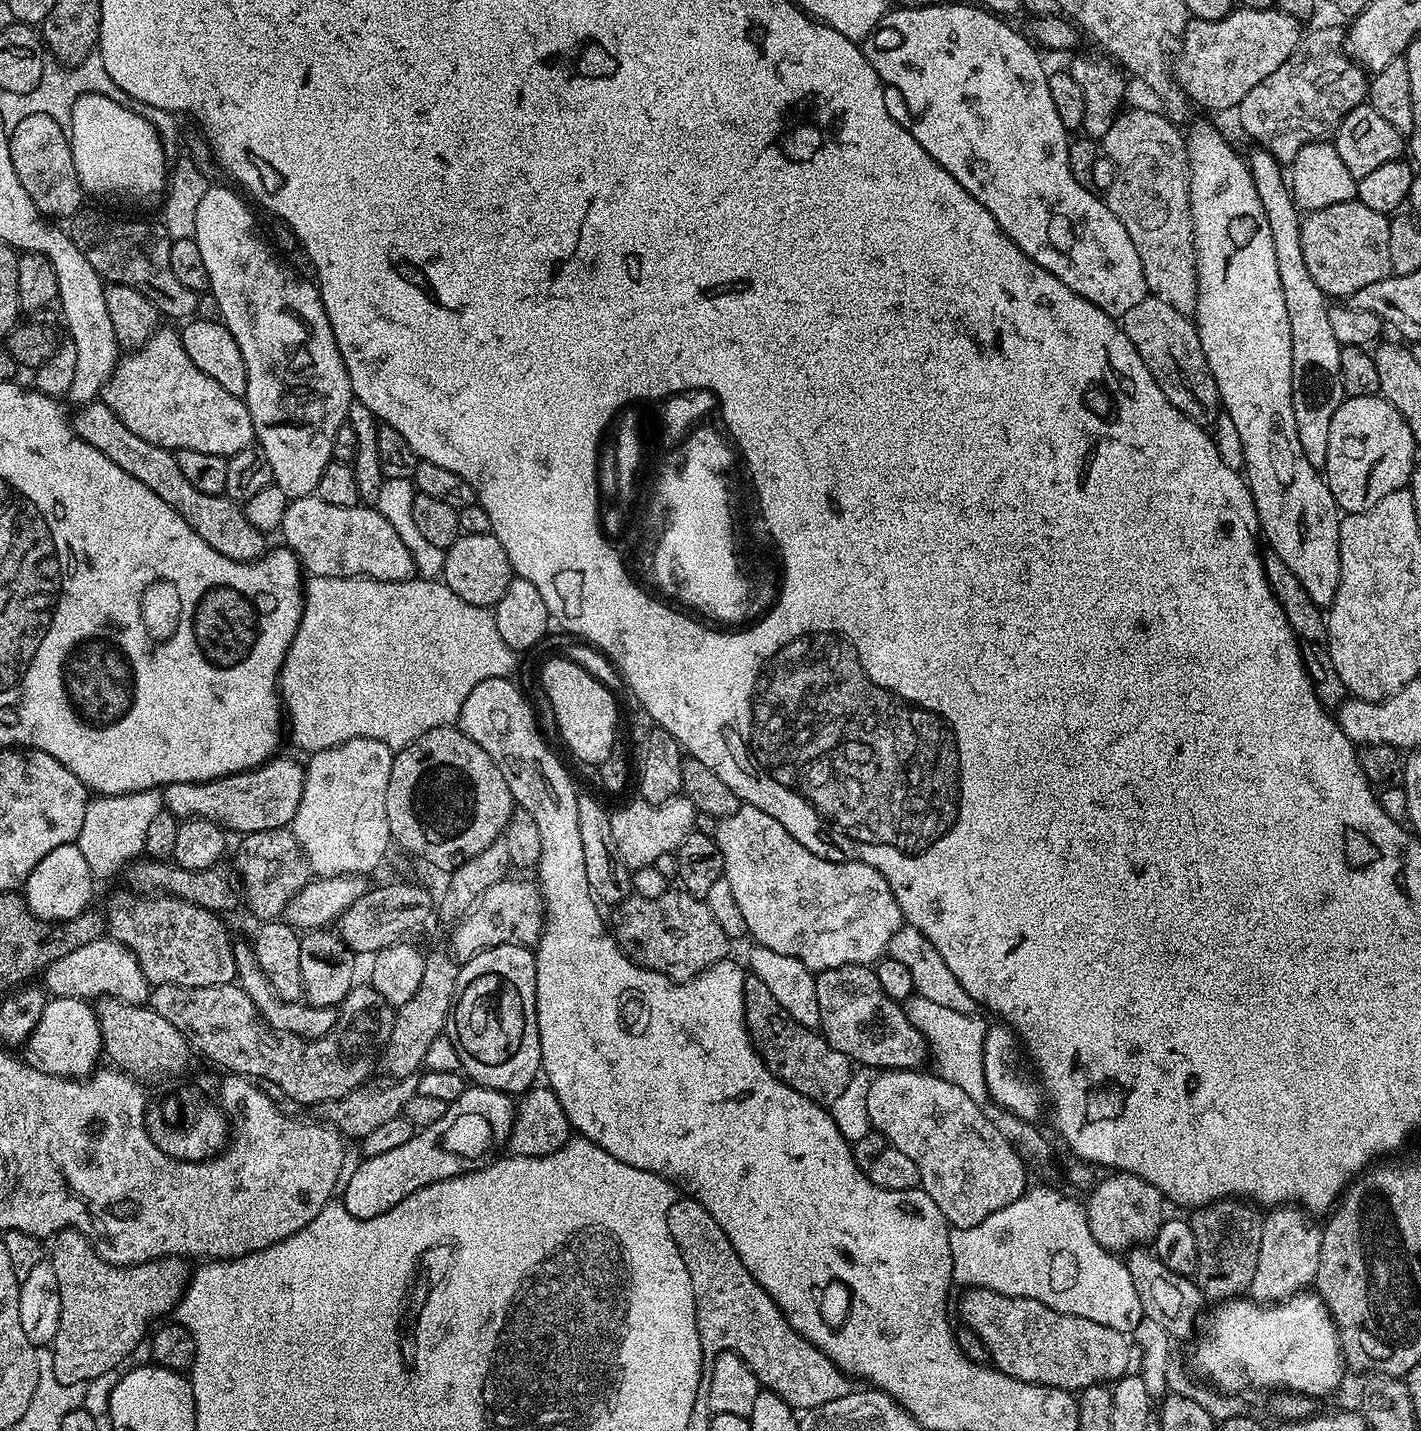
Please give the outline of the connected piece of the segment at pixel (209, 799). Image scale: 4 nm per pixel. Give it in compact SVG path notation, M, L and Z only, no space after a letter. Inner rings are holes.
M277 754L256 768L217 780L165 784L162 789L164 811L174 814L179 821L193 818L209 820L229 833L247 834L287 828L294 814L298 814L298 802L302 802L304 769L301 761L299 764L296 760L287 760L283 754Z

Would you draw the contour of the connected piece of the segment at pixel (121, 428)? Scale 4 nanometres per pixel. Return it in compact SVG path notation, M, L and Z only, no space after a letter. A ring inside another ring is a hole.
M103 402L96 404L84 404L77 410L76 416L71 417L70 423L72 431L82 438L94 450L102 450L105 460L114 462L114 466L122 466L126 474L134 474L138 482L150 486L162 502L174 506L186 522L194 530L194 534L199 534L205 542L210 542L218 554L222 554L231 560L259 560L265 555L264 548L265 533L260 532L250 522L246 522L246 514L243 507L235 500L229 500L227 496L221 494L202 494L202 490L194 490L190 486L190 481L184 477L182 470L178 466L175 455L169 449L158 446L154 442L146 442L146 438L138 438L138 434L133 434L130 429L106 406Z

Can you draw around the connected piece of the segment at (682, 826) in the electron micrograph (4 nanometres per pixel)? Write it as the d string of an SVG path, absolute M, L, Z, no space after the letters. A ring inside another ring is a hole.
M683 794L670 798L664 804L647 804L633 799L633 804L611 813L610 830L614 833L614 846L618 846L618 858L622 858L629 870L651 868L663 856L671 857L686 842L696 826L697 810Z

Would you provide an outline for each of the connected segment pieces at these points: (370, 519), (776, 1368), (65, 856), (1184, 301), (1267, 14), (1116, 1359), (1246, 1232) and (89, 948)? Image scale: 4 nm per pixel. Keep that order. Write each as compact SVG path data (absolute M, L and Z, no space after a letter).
M314 494L311 496L300 496L297 500L289 500L288 509L286 510L286 518L282 518L282 526L279 535L284 536L283 543L290 549L297 560L300 561L301 569L308 576L325 576L326 578L344 578L346 576L367 577L370 580L407 580L413 575L412 555L410 550L406 550L406 544L402 542L402 538L398 538L398 532L394 530L394 526L390 526L390 522L386 522L386 518L382 518L382 514L375 506L330 506L330 502L322 502L322 498L318 498Z
M673 1199L666 1213L666 1223L686 1262L690 1280L695 1281L703 1341L706 1338L722 1340L724 1334L724 1326L720 1328L720 1324L704 1326L708 1318L706 1312L732 1312L736 1322L736 1346L747 1356L748 1367L767 1391L778 1394L778 1398L785 1400L794 1410L822 1406L822 1402L834 1402L834 1398L842 1398L853 1391L853 1381L845 1376L844 1371L788 1325L774 1298L770 1298L750 1270L742 1266L742 1258L738 1258L734 1246L730 1246L730 1238L726 1238L722 1226L714 1222L712 1215L697 1200Z
M75 843L67 844L50 850L50 854L34 866L28 881L22 885L22 895L39 920L73 920L78 914L89 911L92 884L94 877L90 866L86 866L86 858L82 858L82 850Z
M1132 108L1129 112L1128 109L1121 111L1120 115L1116 117L1114 126L1110 126L1110 130L1106 130L1106 134L1102 137L1103 155L1105 152L1109 162L1116 167L1116 181L1108 188L1106 203L1109 210L1118 218L1118 222L1122 222L1122 226L1126 226L1126 234L1130 234L1130 242L1134 242L1134 250L1138 250L1138 259L1142 262L1142 274L1146 274L1146 286L1149 293L1157 296L1162 302L1166 302L1166 306L1174 306L1174 310L1178 310L1178 314L1191 317L1196 310L1197 286L1196 255L1192 245L1192 219L1190 218L1190 194L1188 193L1188 146L1185 133L1179 132L1176 128L1179 127L1160 110L1151 112L1148 108Z
M1239 6L1233 7L1226 18L1217 20L1193 20L1189 19L1184 28L1184 35L1179 37L1180 53L1174 56L1174 79L1179 84L1184 95L1193 105L1201 104L1212 112L1224 112L1227 108L1235 109L1262 82L1262 78L1274 74L1290 54L1300 44L1302 39L1301 21L1295 20L1290 14L1281 12L1273 6L1266 10L1250 10Z
M969 1288L963 1294L965 1296L960 1300L963 1327L969 1328L974 1334L978 1334L978 1338L982 1338L988 1348L991 1363L1010 1378L1027 1384L1037 1384L1041 1388L1061 1388L1078 1394L1082 1389L1095 1384L1115 1382L1129 1371L1130 1344L1125 1333L1110 1326L1102 1326L1102 1322L1090 1322L1090 1318L1062 1314L1034 1298L998 1294L989 1288Z
M1240 1198L1214 1200L1195 1209L1190 1221L1197 1243L1194 1279L1200 1287L1200 1295L1212 1302L1243 1297L1251 1289L1254 1269L1258 1267L1258 1246L1262 1246L1264 1225L1261 1209Z
M111 938L78 946L74 954L65 954L58 958L58 962L50 962L42 973L42 984L53 997L65 996L89 1002L107 998L127 1004L147 1005L150 995L150 985L142 974L142 966L138 966L138 958L134 958L129 948Z

